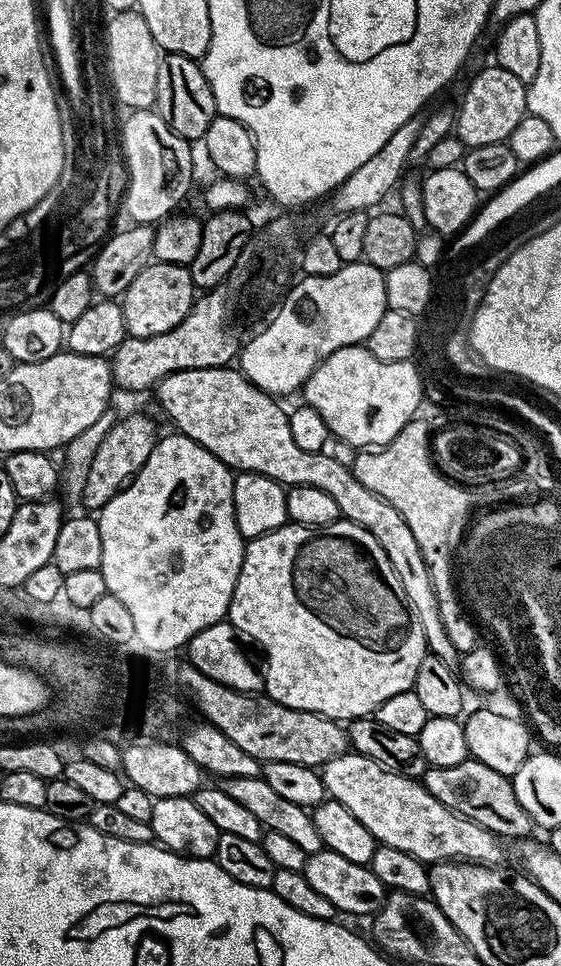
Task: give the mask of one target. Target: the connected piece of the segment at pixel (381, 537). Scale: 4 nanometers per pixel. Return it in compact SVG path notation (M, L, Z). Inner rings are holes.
M239 367L199 368L182 370L170 374L157 382L154 389L156 400L170 419L176 423L175 431L198 446L210 450L227 468L241 472L257 472L285 486L314 486L325 494L330 494L338 502L341 517L374 534L378 546L386 550L418 622L422 622L422 634L427 651L442 658L442 662L455 665L458 653L446 626L442 626L442 614L438 610L438 598L434 594L434 582L430 582L430 570L418 542L406 526L406 518L383 500L374 490L366 490L358 478L354 478L351 468L342 466L334 458L326 458L321 452L302 450L290 434L289 413L277 397L254 386L240 371Z

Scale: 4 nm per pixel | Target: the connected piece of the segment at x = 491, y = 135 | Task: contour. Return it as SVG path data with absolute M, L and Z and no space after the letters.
M499 66L484 68L468 84L464 97L460 100L460 112L454 116L454 135L461 140L465 149L477 148L478 146L490 146L491 144L503 144L514 134L514 126L522 122L522 118L528 112L528 89L510 70Z

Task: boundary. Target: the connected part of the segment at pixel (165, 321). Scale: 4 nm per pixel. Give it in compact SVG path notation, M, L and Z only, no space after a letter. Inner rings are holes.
M149 262L142 274L130 282L122 297L128 336L150 338L154 334L166 334L166 330L174 330L174 326L178 326L178 322L192 312L197 299L198 289L187 266Z

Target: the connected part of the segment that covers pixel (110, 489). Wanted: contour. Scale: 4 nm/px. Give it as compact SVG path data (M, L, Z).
M126 414L121 417L112 430L105 434L90 465L82 500L88 512L99 512L103 509L140 472L146 459L153 453L159 437L160 430L157 430L155 422L146 415Z

